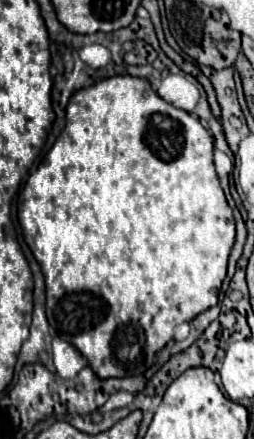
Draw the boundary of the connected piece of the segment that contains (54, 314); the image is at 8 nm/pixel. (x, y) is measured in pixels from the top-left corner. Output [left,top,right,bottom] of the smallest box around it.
[18,75,234,379]

